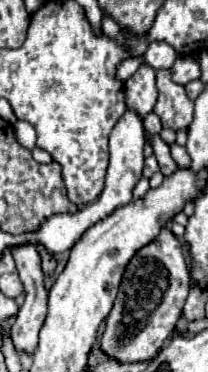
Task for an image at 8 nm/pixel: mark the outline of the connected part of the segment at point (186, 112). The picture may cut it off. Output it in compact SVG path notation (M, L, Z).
M160 70L156 74L158 80L158 102L154 106L154 112L160 116L162 124L172 130L188 128L192 122L192 100L186 96L184 86L172 82L168 70Z

